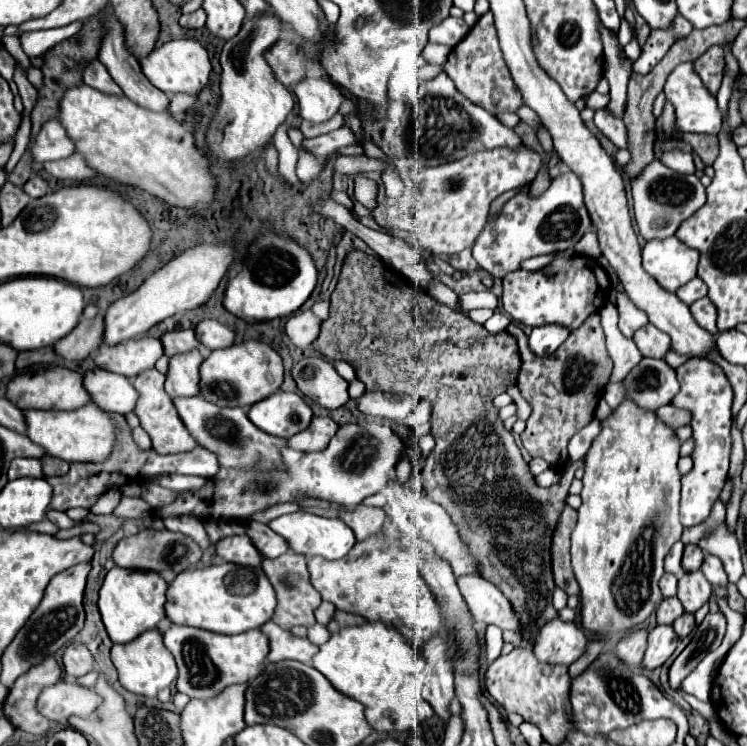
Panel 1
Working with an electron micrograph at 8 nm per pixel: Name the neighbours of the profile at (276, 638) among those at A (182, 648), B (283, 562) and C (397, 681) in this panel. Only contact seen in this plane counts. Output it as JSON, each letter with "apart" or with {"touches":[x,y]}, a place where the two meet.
{"A":{"touches":[268,643]},"B":{"touches":[279,625]},"C":{"touches":[314,655]}}

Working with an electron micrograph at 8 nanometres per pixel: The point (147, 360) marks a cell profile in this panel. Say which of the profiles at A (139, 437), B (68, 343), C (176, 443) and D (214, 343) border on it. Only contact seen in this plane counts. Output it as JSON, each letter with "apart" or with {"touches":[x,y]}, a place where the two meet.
{"A":"apart","B":{"touches":[96,349]},"C":{"touches":[142,371]},"D":"apart"}

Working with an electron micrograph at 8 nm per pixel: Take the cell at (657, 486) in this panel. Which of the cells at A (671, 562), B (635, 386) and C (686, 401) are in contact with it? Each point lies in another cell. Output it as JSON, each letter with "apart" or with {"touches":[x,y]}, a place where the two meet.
{"A":{"touches":[667,554]},"B":{"touches":[638,405]},"C":{"touches":[678,504]}}

